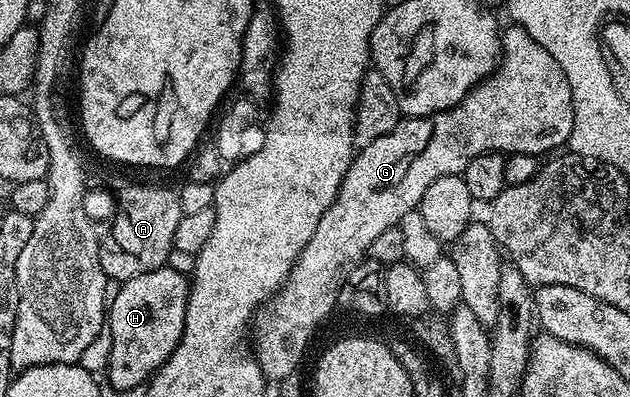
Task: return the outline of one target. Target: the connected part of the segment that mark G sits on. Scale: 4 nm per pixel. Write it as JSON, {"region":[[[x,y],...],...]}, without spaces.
{"region":[[[516,25],[504,28],[501,37],[501,58],[497,69],[473,87],[463,101],[451,109],[440,111],[438,115],[405,117],[385,136],[375,137],[375,141],[364,144],[354,154],[351,165],[341,182],[335,201],[319,217],[311,241],[295,261],[289,279],[281,290],[261,304],[251,320],[251,335],[257,338],[255,358],[266,380],[285,379],[301,363],[317,326],[338,306],[337,298],[343,281],[366,258],[371,249],[371,241],[383,233],[383,229],[396,227],[407,213],[418,210],[423,193],[439,177],[461,175],[471,161],[481,154],[502,152],[529,154],[541,157],[544,151],[556,152],[568,144],[573,128],[573,98],[571,85],[567,85],[567,73],[559,69],[559,61],[532,39],[525,30]]]}

